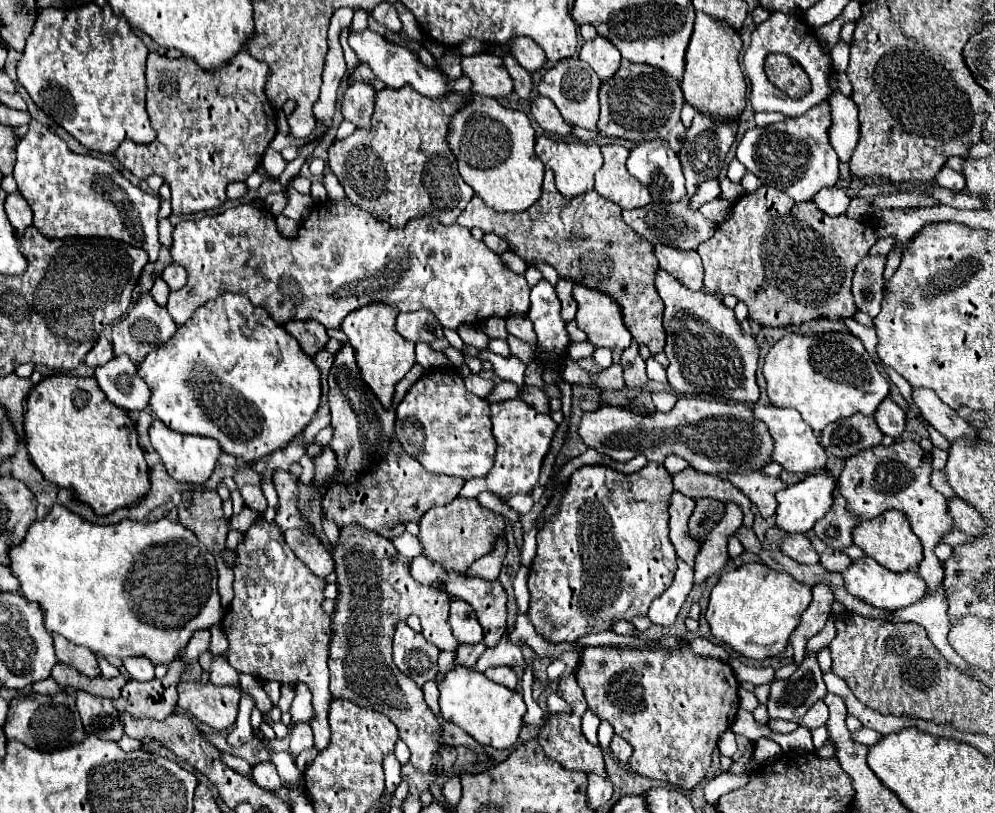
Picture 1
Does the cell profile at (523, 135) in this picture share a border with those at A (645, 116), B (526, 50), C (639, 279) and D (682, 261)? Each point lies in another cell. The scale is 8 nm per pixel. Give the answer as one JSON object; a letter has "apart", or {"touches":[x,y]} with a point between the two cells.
{"A":"apart","B":"apart","C":{"touches":[513,212]},"D":"apart"}

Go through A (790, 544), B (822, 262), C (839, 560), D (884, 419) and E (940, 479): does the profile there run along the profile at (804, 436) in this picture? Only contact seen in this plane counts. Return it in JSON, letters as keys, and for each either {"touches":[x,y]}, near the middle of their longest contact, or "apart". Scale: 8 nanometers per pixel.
{"A":"apart","B":"apart","C":"apart","D":"apart","E":"apart"}

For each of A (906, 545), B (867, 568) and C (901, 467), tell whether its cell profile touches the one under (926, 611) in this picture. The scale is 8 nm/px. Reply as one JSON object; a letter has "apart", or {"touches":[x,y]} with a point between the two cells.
{"A":"apart","B":{"touches":[910,605]},"C":{"touches":[934,590]}}

